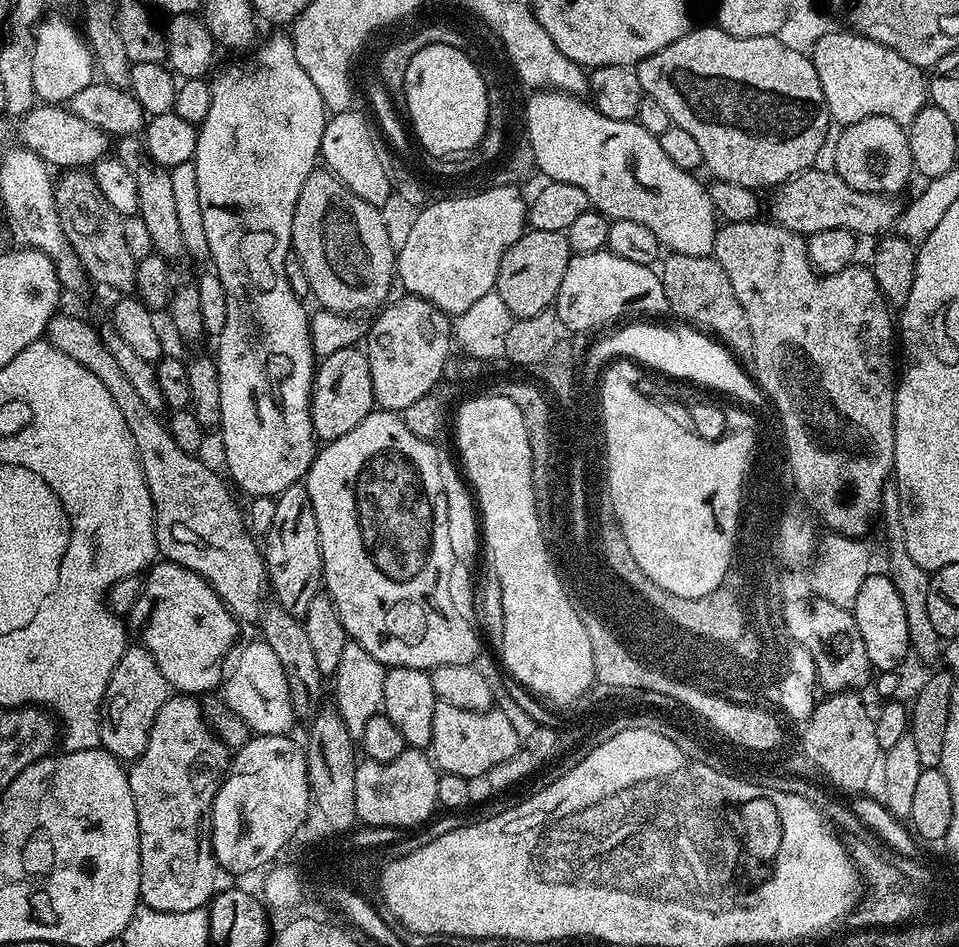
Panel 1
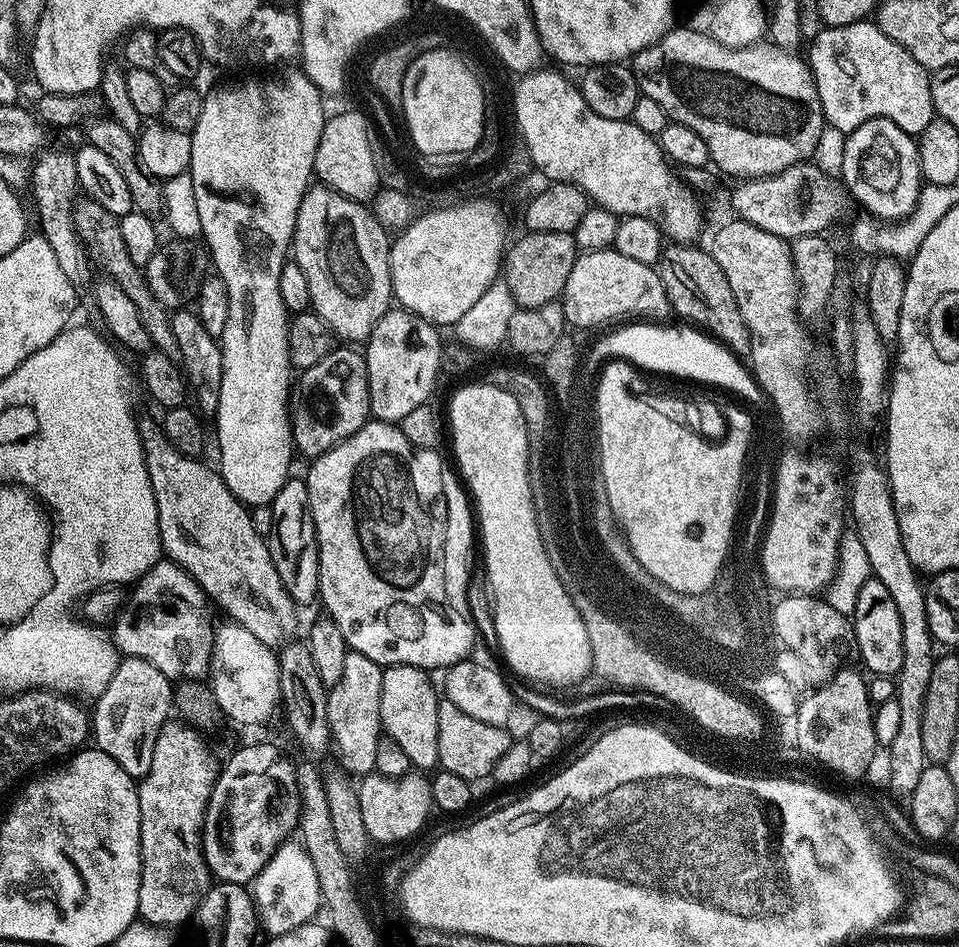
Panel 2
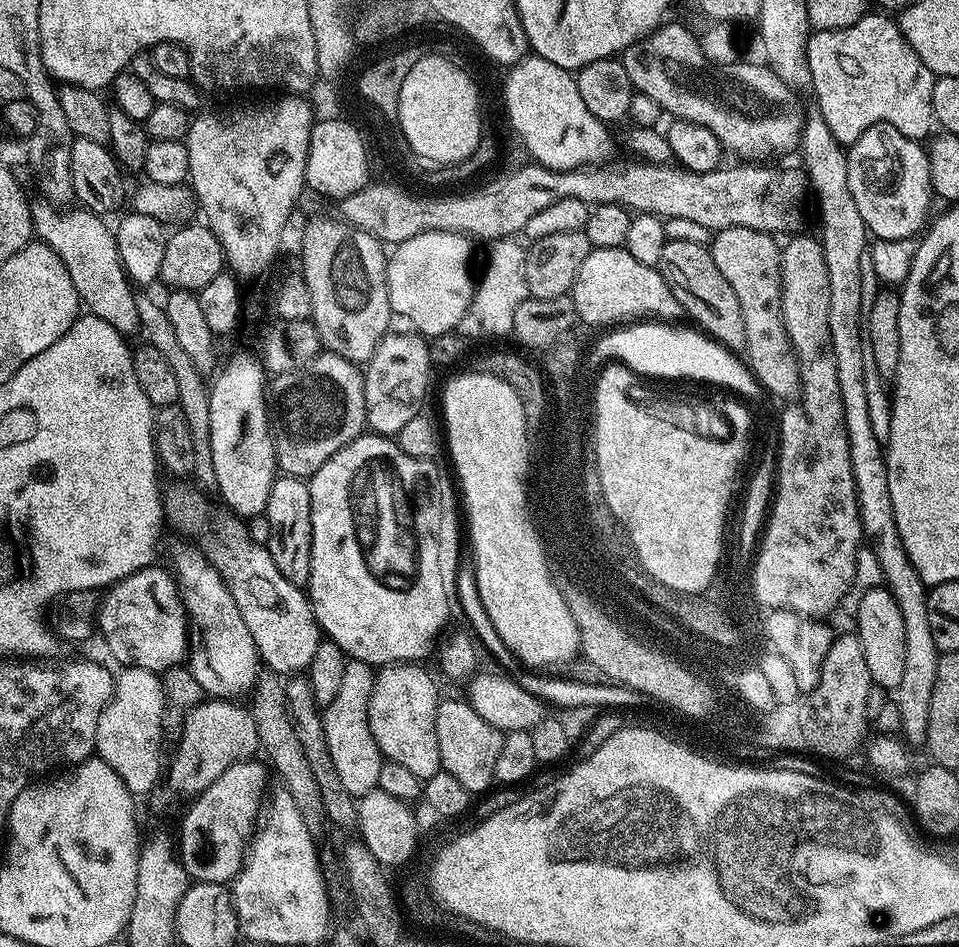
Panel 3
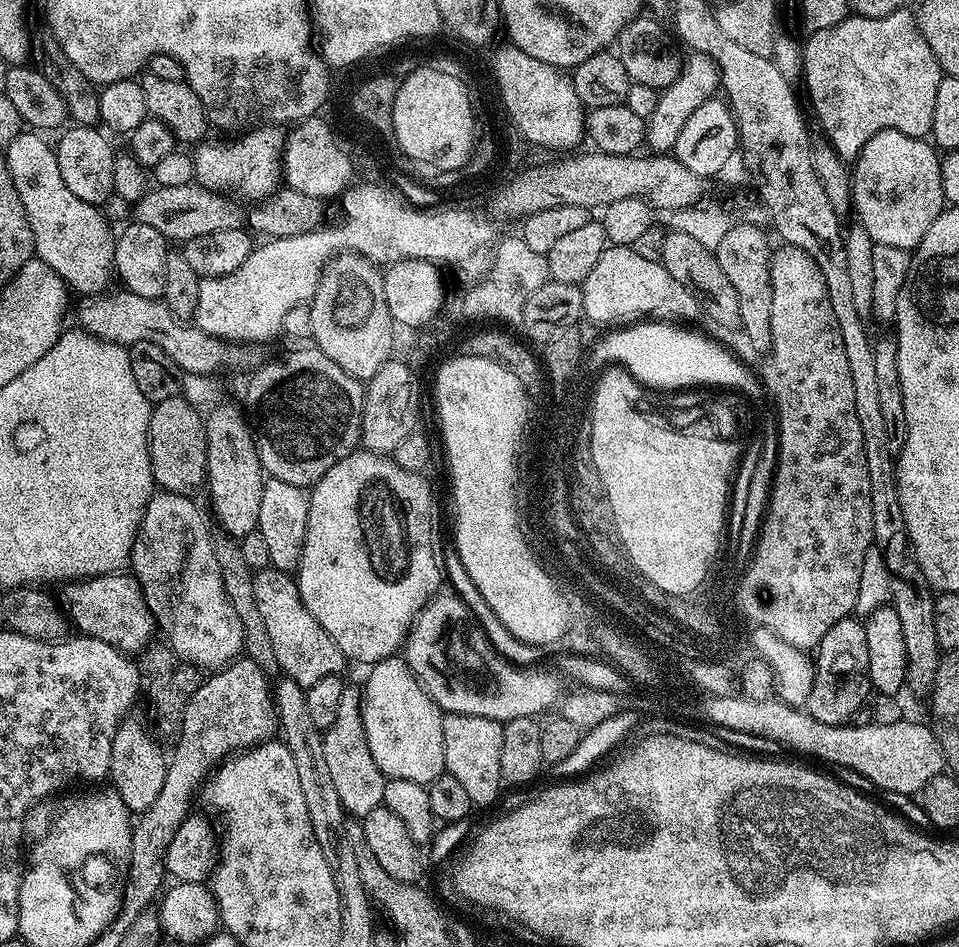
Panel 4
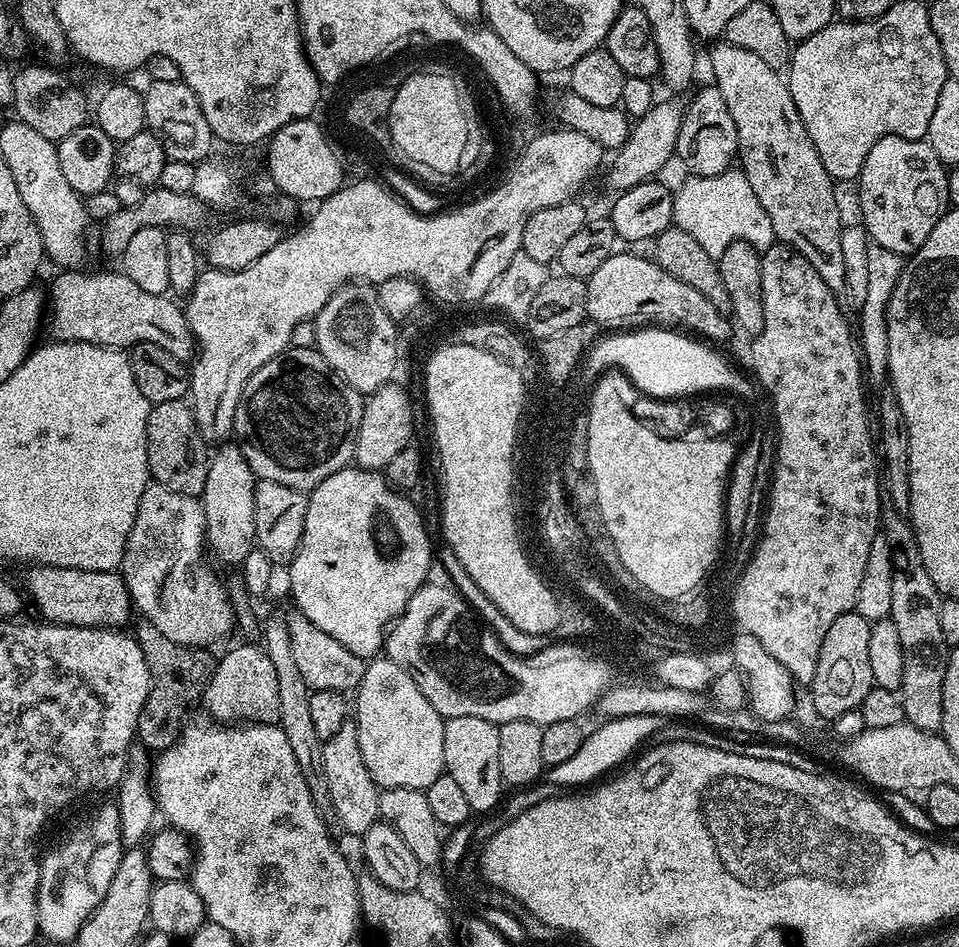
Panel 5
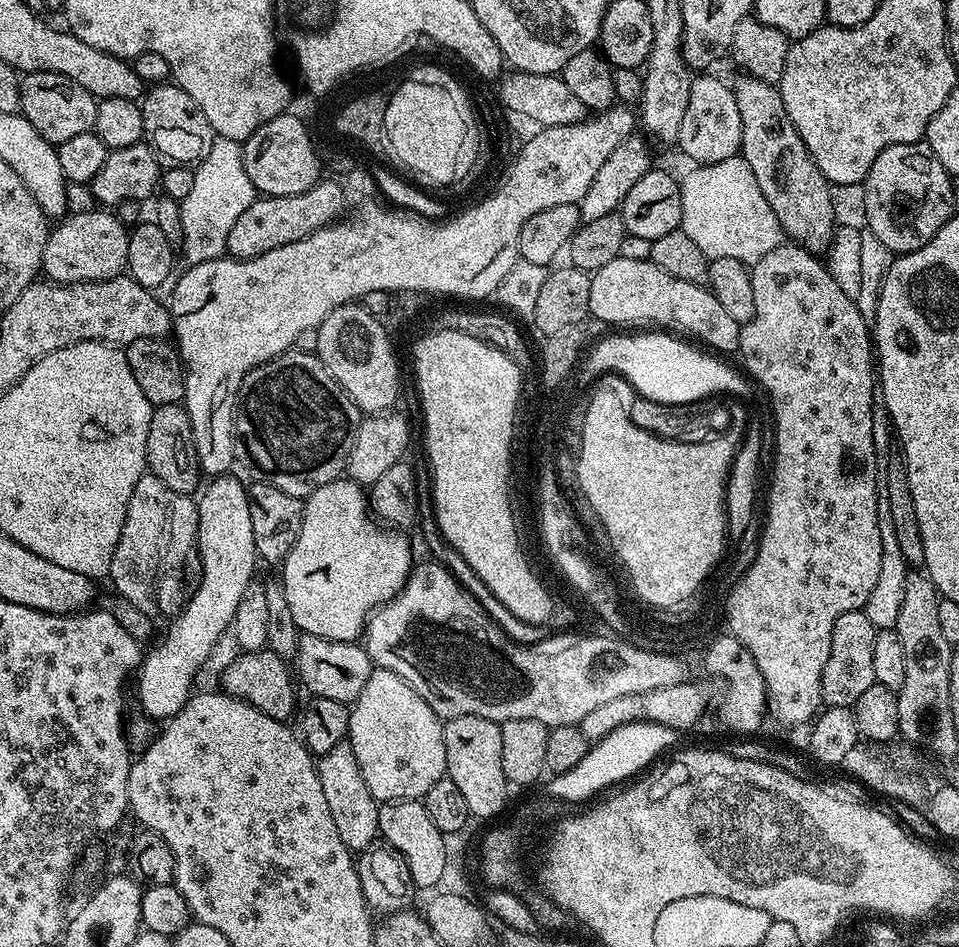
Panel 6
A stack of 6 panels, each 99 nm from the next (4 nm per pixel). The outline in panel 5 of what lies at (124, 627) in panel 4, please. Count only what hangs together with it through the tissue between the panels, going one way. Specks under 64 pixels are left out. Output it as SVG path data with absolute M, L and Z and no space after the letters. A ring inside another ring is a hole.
M49 564L29 567L24 584L36 608L50 624L73 624L79 628L110 628L120 630L134 616L134 605L124 577L119 571L74 570L55 568Z

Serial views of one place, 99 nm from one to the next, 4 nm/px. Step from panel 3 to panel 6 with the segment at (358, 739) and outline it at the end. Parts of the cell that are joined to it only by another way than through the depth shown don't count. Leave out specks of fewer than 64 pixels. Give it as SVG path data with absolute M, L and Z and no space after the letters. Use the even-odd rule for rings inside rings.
M348 743L334 746L325 756L319 757L316 773L322 782L322 794L326 794L326 806L330 806L330 818L338 830L338 838L350 850L363 850L373 847L378 836L378 802L370 794L354 758L354 750Z

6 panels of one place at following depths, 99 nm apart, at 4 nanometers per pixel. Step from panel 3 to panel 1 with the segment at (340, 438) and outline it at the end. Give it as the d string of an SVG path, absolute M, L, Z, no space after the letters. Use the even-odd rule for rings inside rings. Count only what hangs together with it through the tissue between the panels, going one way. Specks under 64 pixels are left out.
M359 347L343 348L319 361L316 378L312 381L312 428L317 441L337 440L342 434L350 434L362 418L372 413L375 404L367 351Z

